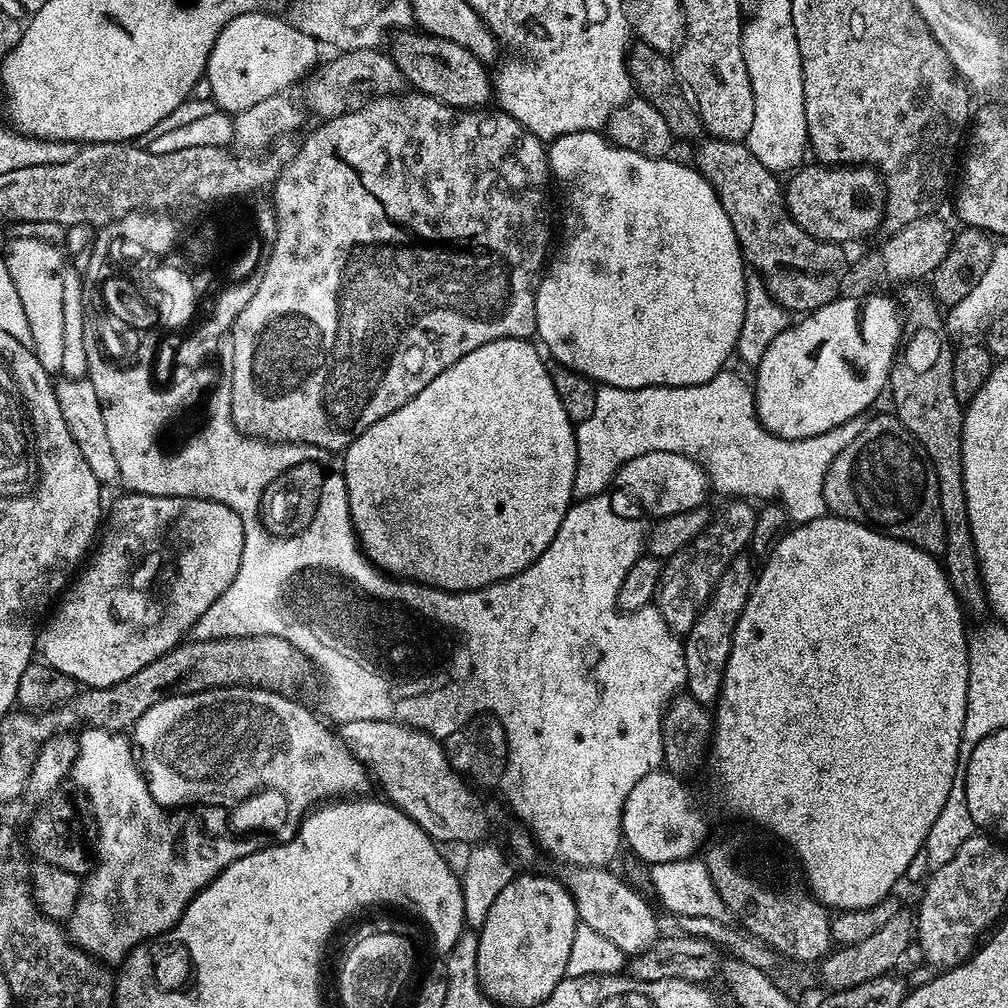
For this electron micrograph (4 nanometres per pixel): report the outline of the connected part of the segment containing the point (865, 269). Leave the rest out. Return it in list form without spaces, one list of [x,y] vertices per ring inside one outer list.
[[[933,214],[910,222],[905,228],[899,228],[891,233],[888,241],[880,248],[880,253],[872,252],[856,269],[851,269],[850,279],[846,288],[852,294],[864,294],[869,291],[868,284],[872,284],[880,276],[880,268],[892,280],[904,280],[903,282],[920,282],[931,277],[935,268],[940,265],[942,258],[950,250],[954,239],[953,229],[948,229],[944,220],[939,220],[939,215]]]

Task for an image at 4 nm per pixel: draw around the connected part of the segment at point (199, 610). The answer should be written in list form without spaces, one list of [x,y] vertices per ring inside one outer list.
[[[131,490],[125,491],[123,494],[125,496],[118,497],[116,505],[109,512],[107,509],[106,519],[103,521],[102,531],[98,536],[98,543],[91,553],[86,567],[71,581],[70,587],[63,593],[59,603],[55,605],[56,613],[54,613],[54,608],[51,615],[47,617],[48,625],[46,625],[46,620],[36,637],[35,651],[38,653],[39,659],[43,663],[49,664],[54,670],[62,670],[62,674],[75,680],[77,685],[84,687],[85,684],[89,690],[109,688],[130,678],[130,674],[138,674],[138,670],[142,670],[142,666],[150,666],[150,662],[154,662],[154,658],[162,658],[162,654],[166,654],[181,643],[191,633],[198,618],[202,618],[202,614],[206,614],[206,610],[210,610],[210,606],[214,606],[214,602],[218,602],[218,598],[222,598],[226,586],[230,586],[230,582],[234,582],[234,574],[238,574],[242,562],[244,523],[242,518],[238,518],[238,514],[234,514],[234,510],[230,510],[228,504],[214,502],[210,498],[202,496],[155,496]]]

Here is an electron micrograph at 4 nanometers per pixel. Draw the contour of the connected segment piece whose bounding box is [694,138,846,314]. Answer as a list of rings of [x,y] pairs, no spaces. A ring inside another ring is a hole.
[[[704,138],[699,141],[700,149],[696,152],[695,167],[710,182],[716,197],[722,202],[730,222],[734,226],[734,234],[740,243],[745,261],[749,265],[757,264],[759,275],[776,301],[792,314],[807,314],[824,305],[824,296],[820,296],[820,288],[816,284],[784,284],[776,272],[787,267],[798,271],[807,268],[836,268],[838,263],[845,263],[846,256],[831,242],[816,240],[806,230],[802,230],[792,215],[783,207],[760,208],[760,180],[773,179],[774,173],[748,149],[747,143],[738,140],[718,140]]]

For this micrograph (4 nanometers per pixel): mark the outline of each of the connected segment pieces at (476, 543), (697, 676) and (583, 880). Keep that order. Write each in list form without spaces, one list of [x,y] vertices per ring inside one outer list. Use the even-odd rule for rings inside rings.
[[[507,336],[505,340],[486,342],[486,346],[470,350],[466,358],[458,358],[454,366],[438,374],[438,378],[434,378],[434,382],[430,382],[426,390],[410,398],[406,406],[374,422],[374,426],[370,426],[350,447],[344,449],[342,475],[348,490],[352,526],[356,529],[356,538],[365,556],[377,568],[393,577],[414,580],[418,584],[440,588],[443,592],[475,592],[497,584],[499,580],[509,580],[514,574],[526,570],[546,550],[546,546],[554,542],[554,534],[558,534],[562,518],[566,518],[568,509],[574,503],[572,491],[578,462],[578,446],[576,429],[572,419],[566,414],[566,406],[562,406],[562,398],[558,398],[558,390],[554,390],[554,382],[548,372],[545,357],[541,349],[532,343],[528,338]]]
[[[744,554],[737,556],[725,570],[716,589],[712,591],[712,597],[708,599],[708,605],[702,609],[691,631],[682,640],[688,671],[687,693],[705,706],[715,705],[720,699],[724,671],[730,662],[730,652],[734,646],[732,635],[738,626],[738,618],[746,606],[748,595],[752,593],[754,568],[752,572],[752,564],[746,557]]]
[[[572,866],[567,869],[566,884],[576,898],[579,923],[612,940],[625,957],[631,958],[656,943],[661,935],[660,924],[655,910],[612,870],[608,866]]]

